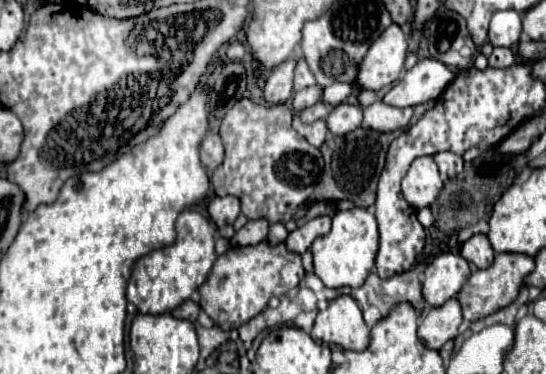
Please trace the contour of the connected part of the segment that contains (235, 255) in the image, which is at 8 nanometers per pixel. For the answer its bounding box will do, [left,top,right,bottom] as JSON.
[200,241,304,331]

